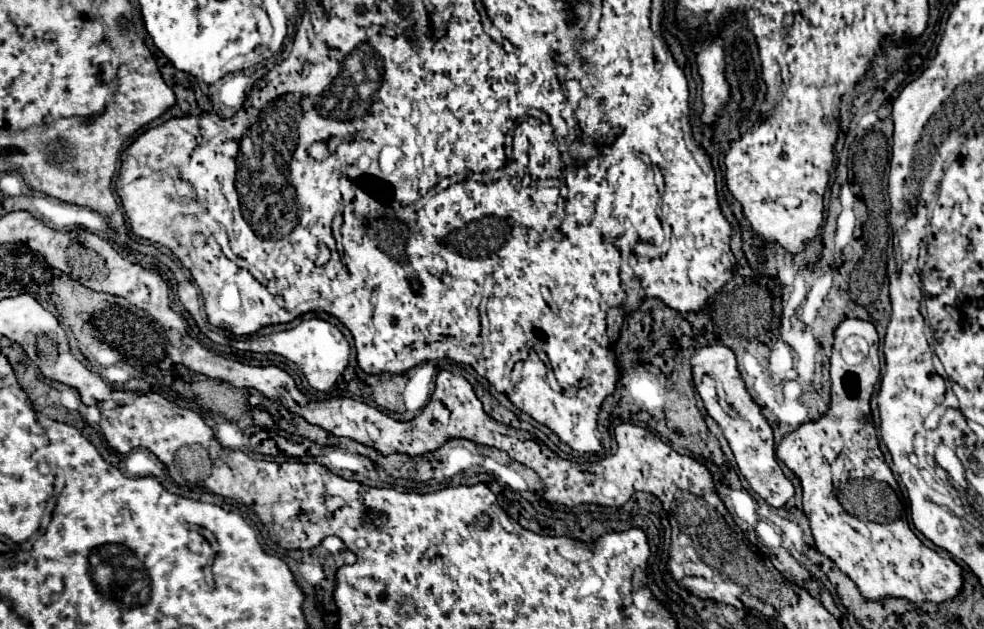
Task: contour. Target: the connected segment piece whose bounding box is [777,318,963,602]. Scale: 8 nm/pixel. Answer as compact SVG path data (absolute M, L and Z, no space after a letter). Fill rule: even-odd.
M855 318L841 322L835 330L831 354L829 410L821 418L789 432L777 446L777 456L801 480L803 510L811 522L815 548L853 578L865 598L883 600L887 596L903 596L911 602L945 602L961 592L961 566L921 544L909 528L905 512L891 522L871 520L873 514L891 514L887 506L901 504L895 488L885 484L895 478L879 450L869 408L879 370L879 338L875 326ZM851 334L859 334L869 342L869 356L857 366L849 366L841 358L841 342Z

